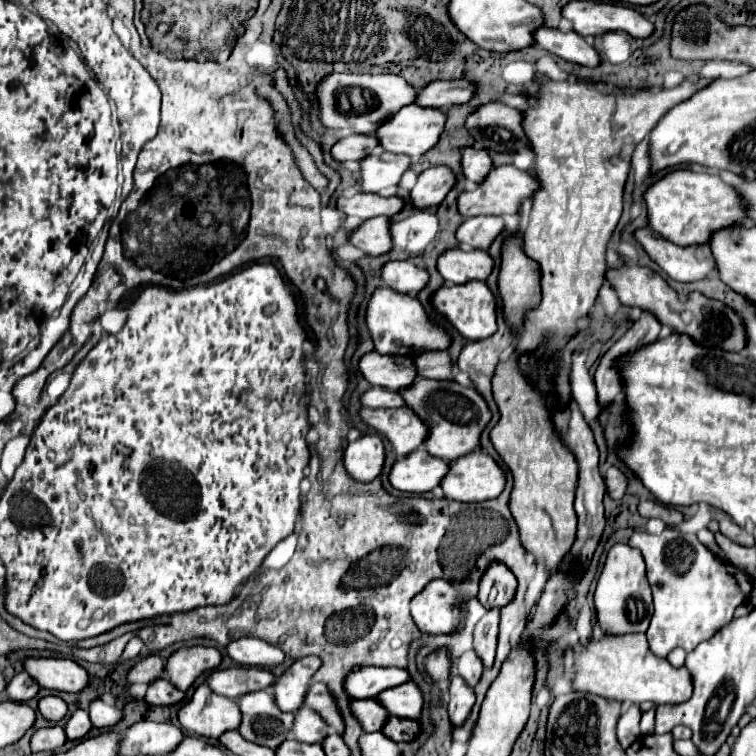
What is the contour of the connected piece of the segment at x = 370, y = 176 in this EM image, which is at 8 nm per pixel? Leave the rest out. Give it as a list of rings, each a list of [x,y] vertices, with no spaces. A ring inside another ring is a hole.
[[[373,152],[361,162],[359,184],[363,192],[379,192],[401,182],[401,176],[411,168],[413,160],[393,152]]]

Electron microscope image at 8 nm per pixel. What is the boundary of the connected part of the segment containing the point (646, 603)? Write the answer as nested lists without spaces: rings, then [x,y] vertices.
[[[615,544],[607,554],[603,572],[595,588],[595,612],[601,632],[609,636],[647,632],[651,608],[653,608],[651,588],[645,576],[645,562],[639,556],[639,550],[629,548],[627,544]]]

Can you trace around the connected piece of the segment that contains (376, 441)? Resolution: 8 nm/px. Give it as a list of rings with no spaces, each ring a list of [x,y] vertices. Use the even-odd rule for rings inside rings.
[[[367,434],[349,442],[345,450],[345,468],[359,482],[375,480],[385,464],[385,446],[381,436]]]

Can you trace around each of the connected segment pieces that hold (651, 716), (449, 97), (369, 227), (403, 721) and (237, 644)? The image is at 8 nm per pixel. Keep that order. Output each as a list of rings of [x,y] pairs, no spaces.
[[[655,708],[641,716],[641,736],[653,734],[653,730],[655,730]]]
[[[443,80],[431,82],[429,86],[419,90],[419,104],[435,106],[435,108],[453,108],[467,104],[477,92],[477,82],[473,80]]]
[[[377,216],[367,222],[363,222],[357,230],[351,234],[351,244],[355,248],[361,248],[369,256],[381,256],[387,254],[393,248],[391,242],[391,218]]]
[[[391,716],[387,720],[387,726],[383,728],[383,734],[391,738],[393,742],[411,742],[419,736],[419,722],[417,720],[407,720],[407,718],[397,718]]]
[[[239,638],[227,646],[227,654],[243,666],[261,666],[273,668],[283,664],[285,652],[279,646],[273,646],[261,638]]]

